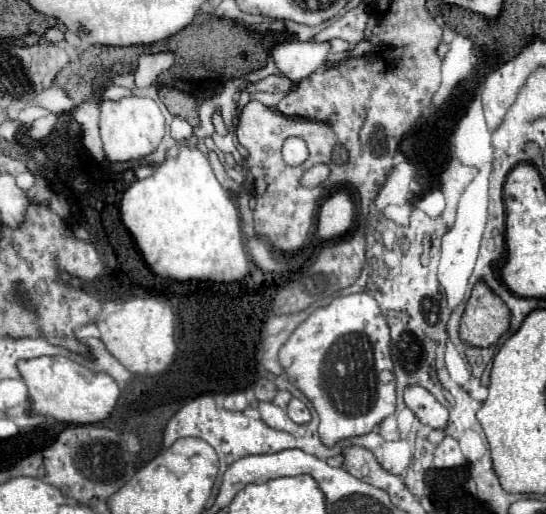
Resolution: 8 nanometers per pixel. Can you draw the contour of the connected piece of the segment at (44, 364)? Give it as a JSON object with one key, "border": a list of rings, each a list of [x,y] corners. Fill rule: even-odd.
{"border":[[[65,355],[19,359],[17,369],[29,389],[31,411],[37,415],[55,417],[61,423],[99,423],[109,417],[121,393],[117,383],[107,373],[91,373],[87,367]]]}

